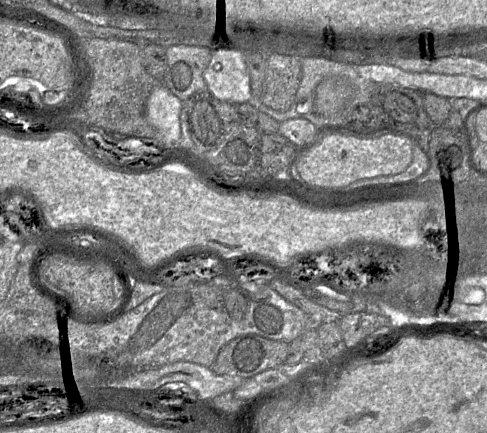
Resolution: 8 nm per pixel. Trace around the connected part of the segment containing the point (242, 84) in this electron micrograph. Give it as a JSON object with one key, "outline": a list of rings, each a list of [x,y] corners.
{"outline":[[[224,46],[212,48],[204,80],[206,90],[220,101],[234,104],[253,102],[250,76],[241,49]]]}

